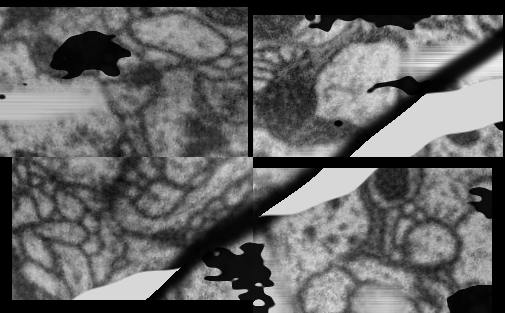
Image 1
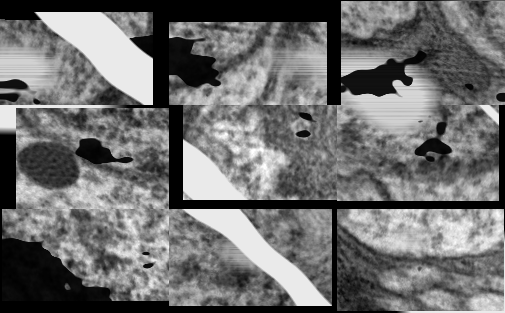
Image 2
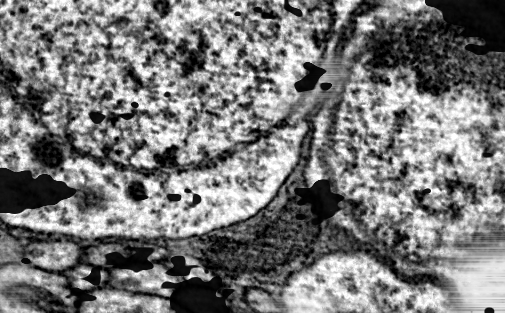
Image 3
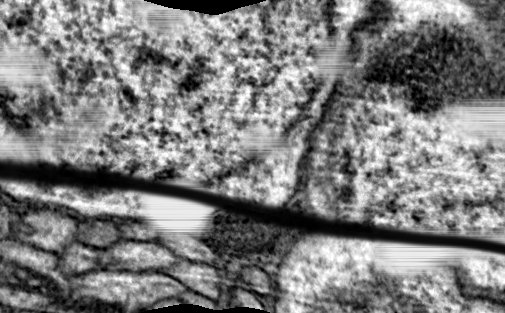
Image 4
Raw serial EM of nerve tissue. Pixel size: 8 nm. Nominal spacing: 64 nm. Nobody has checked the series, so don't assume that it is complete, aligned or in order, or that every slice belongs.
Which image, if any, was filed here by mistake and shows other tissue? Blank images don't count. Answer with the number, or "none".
1

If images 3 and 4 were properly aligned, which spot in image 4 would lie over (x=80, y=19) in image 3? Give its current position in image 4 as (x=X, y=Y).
(x=77, y=33)

